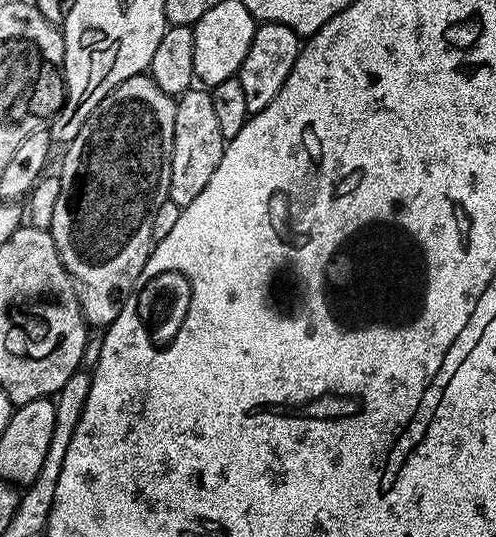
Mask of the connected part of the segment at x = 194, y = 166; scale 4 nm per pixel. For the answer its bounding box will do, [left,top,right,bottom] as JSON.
[169,86,225,206]

